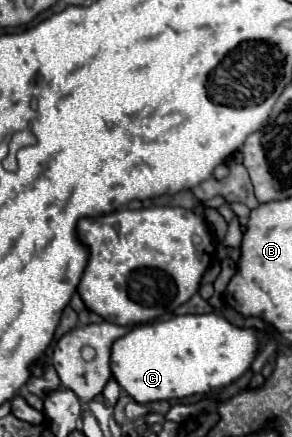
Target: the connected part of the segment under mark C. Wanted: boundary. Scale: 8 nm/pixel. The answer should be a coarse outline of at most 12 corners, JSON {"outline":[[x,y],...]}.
{"outline":[[224,316],[144,324],[112,346],[140,404],[228,386],[258,332]]}

